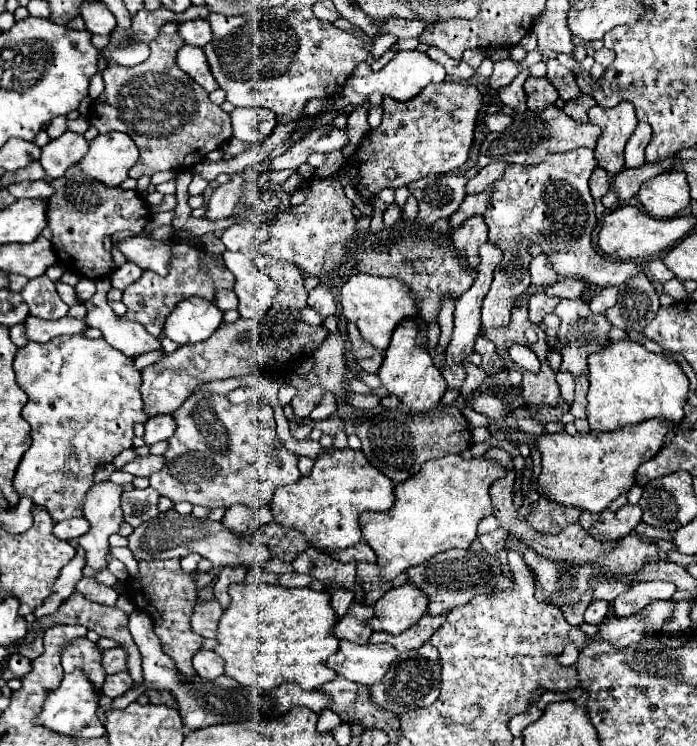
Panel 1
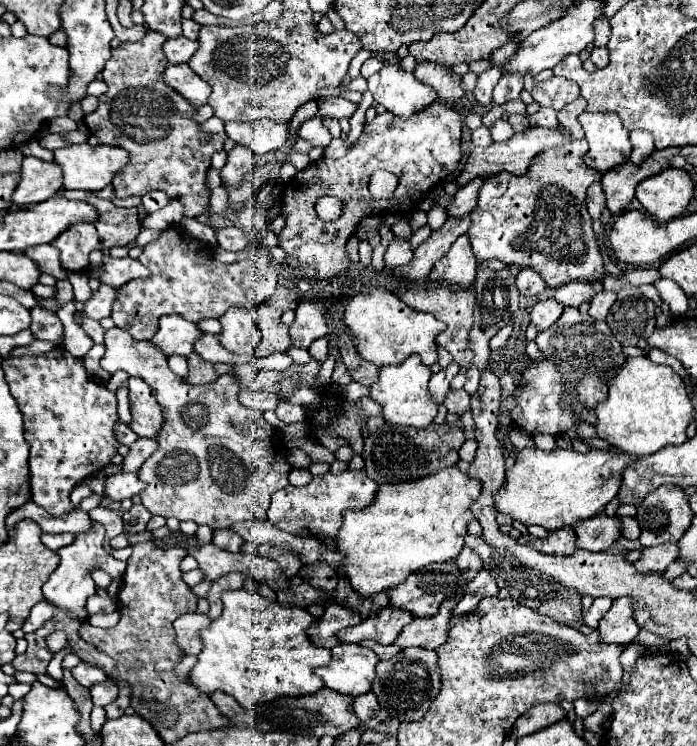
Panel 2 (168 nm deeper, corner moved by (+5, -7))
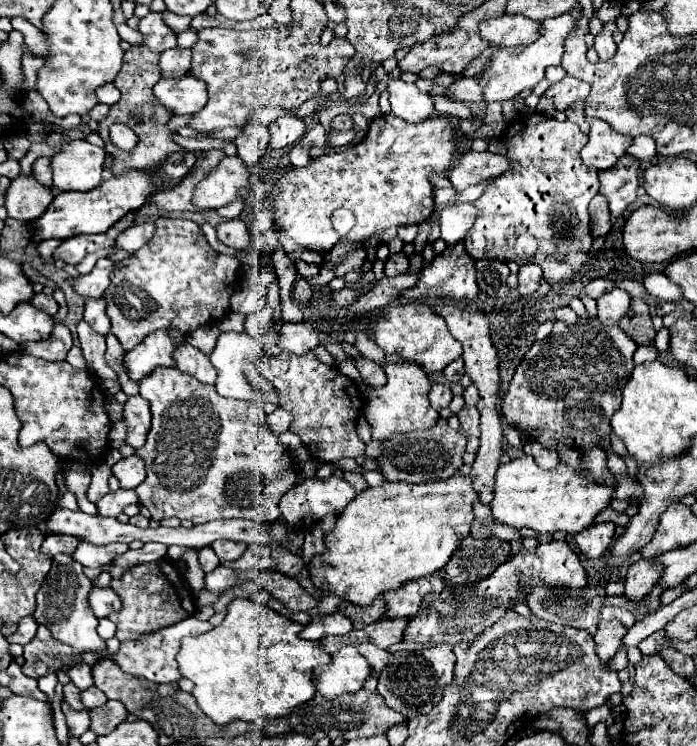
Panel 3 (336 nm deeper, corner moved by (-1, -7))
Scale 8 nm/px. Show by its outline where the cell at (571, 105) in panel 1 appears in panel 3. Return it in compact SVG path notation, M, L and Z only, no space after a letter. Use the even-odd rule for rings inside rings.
M577 100L575 104L571 104L571 106L565 110L565 114L567 114L567 118L569 118L571 122L579 124L579 128L581 128L583 132L589 132L589 124L587 124L587 120L585 120L585 112L583 112L583 102L581 102L581 100Z

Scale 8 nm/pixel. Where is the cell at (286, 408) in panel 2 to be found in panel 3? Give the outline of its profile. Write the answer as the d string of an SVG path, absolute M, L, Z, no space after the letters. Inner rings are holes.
M277 408L273 414L267 414L267 426L275 434L285 432L289 428L289 424L291 424L291 414L283 408Z

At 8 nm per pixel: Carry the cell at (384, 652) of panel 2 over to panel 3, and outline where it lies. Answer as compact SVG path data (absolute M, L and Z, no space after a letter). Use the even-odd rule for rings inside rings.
M363 642L363 644L359 644L357 650L359 650L361 656L367 658L369 666L373 668L373 672L381 672L381 670L387 666L389 658L391 658L391 652L381 650L381 648L377 648L375 644L371 644L371 642Z

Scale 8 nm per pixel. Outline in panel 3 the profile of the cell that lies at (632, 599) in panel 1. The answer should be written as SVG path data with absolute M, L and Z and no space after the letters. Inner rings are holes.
M601 620L597 624L597 632L593 636L595 640L595 652L599 654L601 662L607 662L613 658L613 654L621 648L621 640L627 634L627 630L621 626L621 622L605 622Z

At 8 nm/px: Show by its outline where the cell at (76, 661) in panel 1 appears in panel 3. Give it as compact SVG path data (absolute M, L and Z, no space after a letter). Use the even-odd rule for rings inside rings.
M69 682L63 687L63 696L65 696L65 702L71 706L71 708L75 708L77 711L81 711L85 709L83 706L83 702L81 702L81 698L79 698L79 689L72 683Z

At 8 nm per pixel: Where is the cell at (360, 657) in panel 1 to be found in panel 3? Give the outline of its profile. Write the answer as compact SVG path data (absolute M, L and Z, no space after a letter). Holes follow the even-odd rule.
M355 646L339 648L329 664L313 668L313 684L323 698L335 698L343 692L355 694L367 676L371 676L371 668Z

